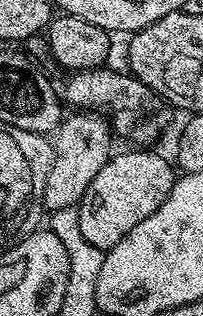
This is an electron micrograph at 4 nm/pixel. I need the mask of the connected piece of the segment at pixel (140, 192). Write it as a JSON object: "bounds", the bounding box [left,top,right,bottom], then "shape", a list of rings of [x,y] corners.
{"bounds":[77,149,177,253],"shape":[[[155,149],[127,150],[131,151],[123,151],[120,155],[118,152],[107,162],[105,169],[101,169],[97,177],[93,177],[93,185],[89,185],[77,208],[81,234],[85,236],[85,241],[89,241],[89,245],[97,245],[97,249],[105,253],[113,245],[117,245],[121,237],[137,229],[137,225],[141,225],[145,217],[161,209],[177,178],[173,163],[171,168],[171,163],[165,156],[151,151]]]}

